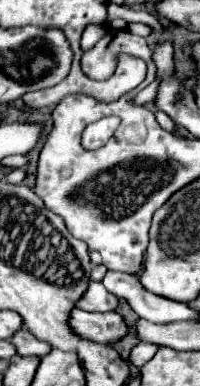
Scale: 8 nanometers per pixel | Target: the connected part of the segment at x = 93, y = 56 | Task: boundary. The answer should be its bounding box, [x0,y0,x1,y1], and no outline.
[80,30,156,90]

